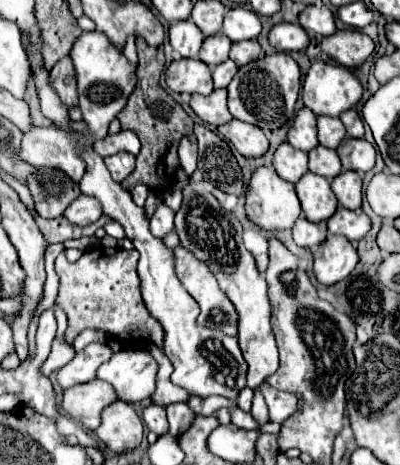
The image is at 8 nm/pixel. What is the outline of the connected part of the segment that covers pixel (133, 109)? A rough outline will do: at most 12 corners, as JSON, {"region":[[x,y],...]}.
{"region":[[136,42],[138,84],[118,114],[142,144],[132,190],[170,186],[188,116],[160,88],[164,52]]}

